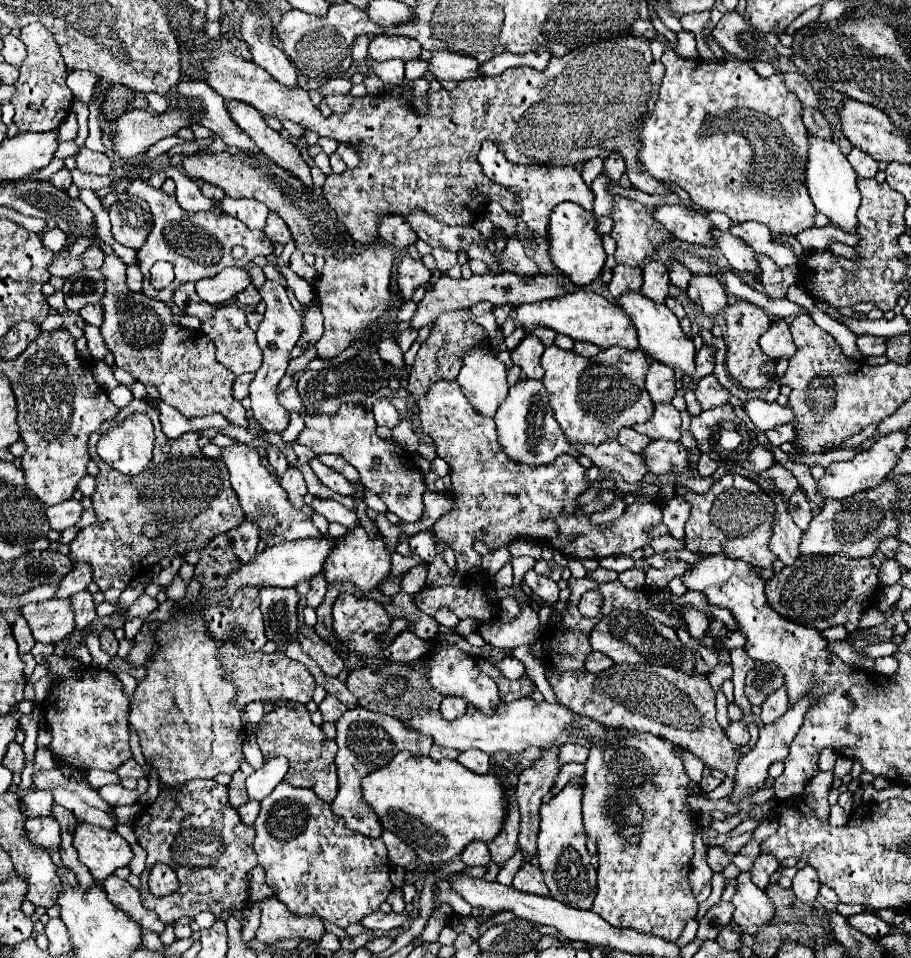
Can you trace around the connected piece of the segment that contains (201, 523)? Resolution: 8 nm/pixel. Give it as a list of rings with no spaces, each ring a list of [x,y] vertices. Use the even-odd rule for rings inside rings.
[[[132,400],[122,412],[120,418],[130,414],[148,414],[154,424],[156,444],[154,458],[150,462],[150,470],[146,474],[138,474],[138,478],[126,478],[110,468],[106,462],[98,460],[96,444],[100,440],[102,430],[90,434],[90,456],[96,460],[100,472],[96,476],[96,492],[92,494],[96,522],[78,532],[74,542],[70,544],[72,562],[84,560],[92,566],[94,582],[104,592],[106,600],[116,604],[126,586],[148,572],[152,564],[160,558],[184,556],[184,552],[192,548],[204,548],[218,534],[228,532],[238,526],[246,516],[244,510],[230,486],[228,470],[222,460],[212,460],[202,454],[198,448],[198,432],[188,432],[176,440],[170,440],[162,434],[158,410],[142,400]],[[146,520],[158,520],[162,534],[154,540],[148,540],[142,534],[142,524]]]

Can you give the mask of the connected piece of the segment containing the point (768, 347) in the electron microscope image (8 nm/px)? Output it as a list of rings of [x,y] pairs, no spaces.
[[[772,320],[770,328],[760,338],[760,348],[774,360],[790,358],[794,354],[794,342],[790,336],[790,326],[786,320]]]

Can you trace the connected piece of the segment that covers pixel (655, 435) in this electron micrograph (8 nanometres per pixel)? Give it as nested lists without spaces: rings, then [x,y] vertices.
[[[656,402],[652,418],[644,424],[634,424],[632,428],[640,434],[646,434],[652,440],[658,440],[658,438],[678,440],[680,438],[680,414],[670,402]]]

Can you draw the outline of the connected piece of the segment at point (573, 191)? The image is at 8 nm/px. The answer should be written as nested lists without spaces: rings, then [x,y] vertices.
[[[486,140],[482,142],[480,154],[478,154],[478,162],[482,166],[482,172],[494,182],[504,186],[506,190],[510,190],[512,194],[516,194],[518,204],[522,206],[522,222],[534,230],[540,236],[546,236],[548,230],[548,216],[552,212],[552,208],[560,202],[576,202],[580,206],[584,206],[586,210],[592,210],[592,202],[594,202],[594,194],[592,190],[584,184],[582,176],[576,172],[574,166],[540,166],[540,164],[528,164],[528,166],[520,166],[514,164],[510,160],[506,160],[506,156],[502,154],[502,150]]]

